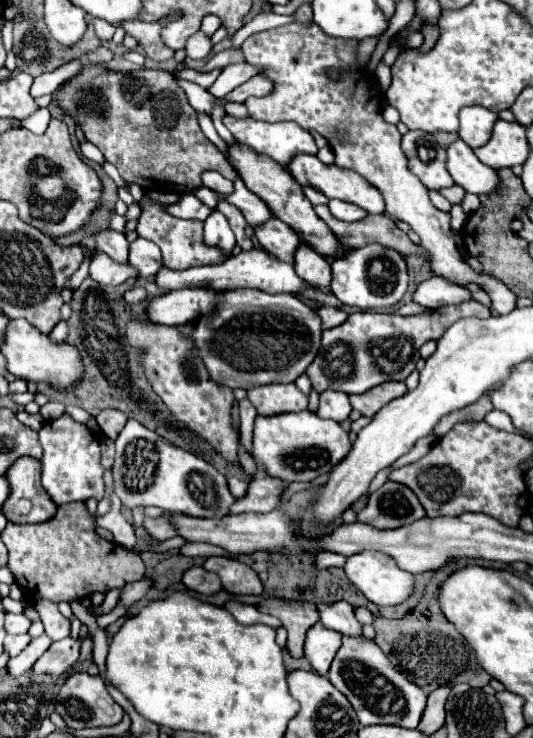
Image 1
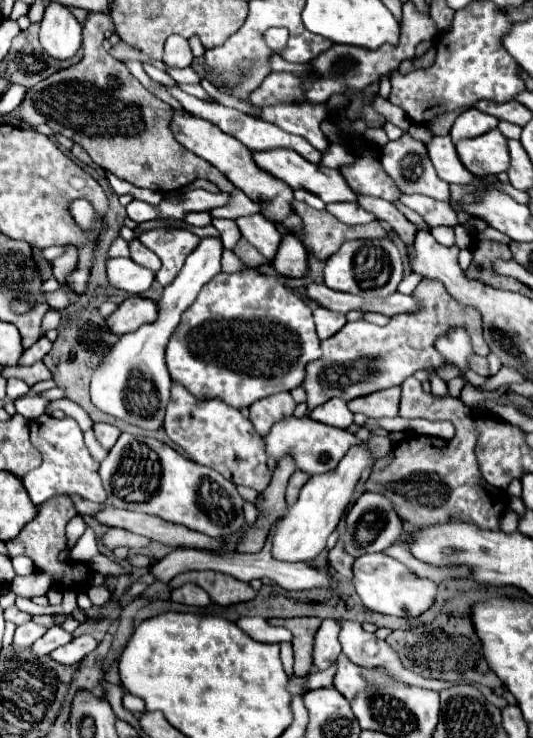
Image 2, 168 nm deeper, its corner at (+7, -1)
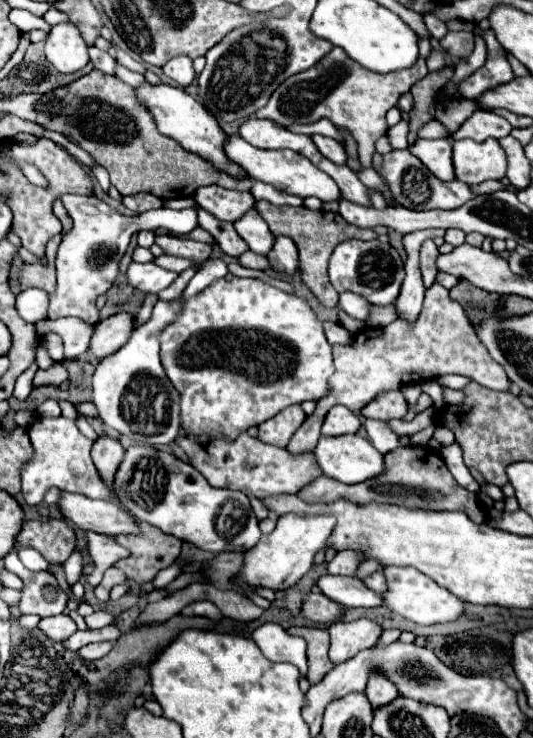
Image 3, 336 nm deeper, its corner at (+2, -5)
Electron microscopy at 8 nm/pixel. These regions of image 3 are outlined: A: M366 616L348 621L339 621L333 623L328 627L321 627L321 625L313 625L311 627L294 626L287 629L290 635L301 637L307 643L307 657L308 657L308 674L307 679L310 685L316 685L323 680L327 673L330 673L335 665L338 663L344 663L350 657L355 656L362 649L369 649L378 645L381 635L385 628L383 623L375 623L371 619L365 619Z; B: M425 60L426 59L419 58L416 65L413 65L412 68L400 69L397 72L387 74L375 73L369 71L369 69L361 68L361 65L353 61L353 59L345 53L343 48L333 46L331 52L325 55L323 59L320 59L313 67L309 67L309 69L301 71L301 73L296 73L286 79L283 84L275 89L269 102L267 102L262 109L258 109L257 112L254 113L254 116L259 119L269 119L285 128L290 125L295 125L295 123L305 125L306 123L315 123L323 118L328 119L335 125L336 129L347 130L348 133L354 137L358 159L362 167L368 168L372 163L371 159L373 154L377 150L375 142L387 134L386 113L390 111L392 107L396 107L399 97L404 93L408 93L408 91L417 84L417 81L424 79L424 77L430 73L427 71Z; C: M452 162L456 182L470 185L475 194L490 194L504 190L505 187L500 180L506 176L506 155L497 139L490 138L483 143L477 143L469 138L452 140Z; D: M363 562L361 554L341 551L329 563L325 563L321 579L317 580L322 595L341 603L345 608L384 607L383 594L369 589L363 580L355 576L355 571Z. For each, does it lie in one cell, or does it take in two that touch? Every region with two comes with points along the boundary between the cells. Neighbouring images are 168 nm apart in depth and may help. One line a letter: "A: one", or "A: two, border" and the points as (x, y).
A: two, border (327, 627), (329, 636), (327, 653), (328, 657), (335, 664)
B: one
C: two, border (499, 180), (488, 179), (470, 186)
D: two, border (324, 572), (339, 575), (354, 576)

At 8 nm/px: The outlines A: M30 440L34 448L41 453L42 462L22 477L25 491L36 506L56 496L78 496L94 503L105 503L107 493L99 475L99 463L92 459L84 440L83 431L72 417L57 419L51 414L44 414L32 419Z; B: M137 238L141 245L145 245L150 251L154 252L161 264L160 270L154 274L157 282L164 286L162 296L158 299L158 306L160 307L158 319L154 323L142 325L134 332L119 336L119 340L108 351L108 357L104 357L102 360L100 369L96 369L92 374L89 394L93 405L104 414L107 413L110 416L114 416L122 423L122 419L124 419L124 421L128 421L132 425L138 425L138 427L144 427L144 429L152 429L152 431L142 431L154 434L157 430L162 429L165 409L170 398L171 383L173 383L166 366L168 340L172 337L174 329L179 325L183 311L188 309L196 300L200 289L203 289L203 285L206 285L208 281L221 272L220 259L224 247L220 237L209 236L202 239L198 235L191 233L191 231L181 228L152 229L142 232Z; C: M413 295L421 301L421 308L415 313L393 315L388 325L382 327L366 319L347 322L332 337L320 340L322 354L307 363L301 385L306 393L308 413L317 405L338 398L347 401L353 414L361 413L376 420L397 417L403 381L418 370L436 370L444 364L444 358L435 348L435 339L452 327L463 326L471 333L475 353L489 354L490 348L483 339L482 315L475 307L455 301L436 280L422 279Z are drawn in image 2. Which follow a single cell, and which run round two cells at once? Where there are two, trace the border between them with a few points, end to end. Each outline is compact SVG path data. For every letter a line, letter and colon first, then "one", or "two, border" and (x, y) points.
A: one
B: two, border (201, 238), (187, 255), (174, 278), (164, 286)
C: two, border (400, 386), (394, 385), (374, 390), (368, 394), (351, 398), (347, 402)

